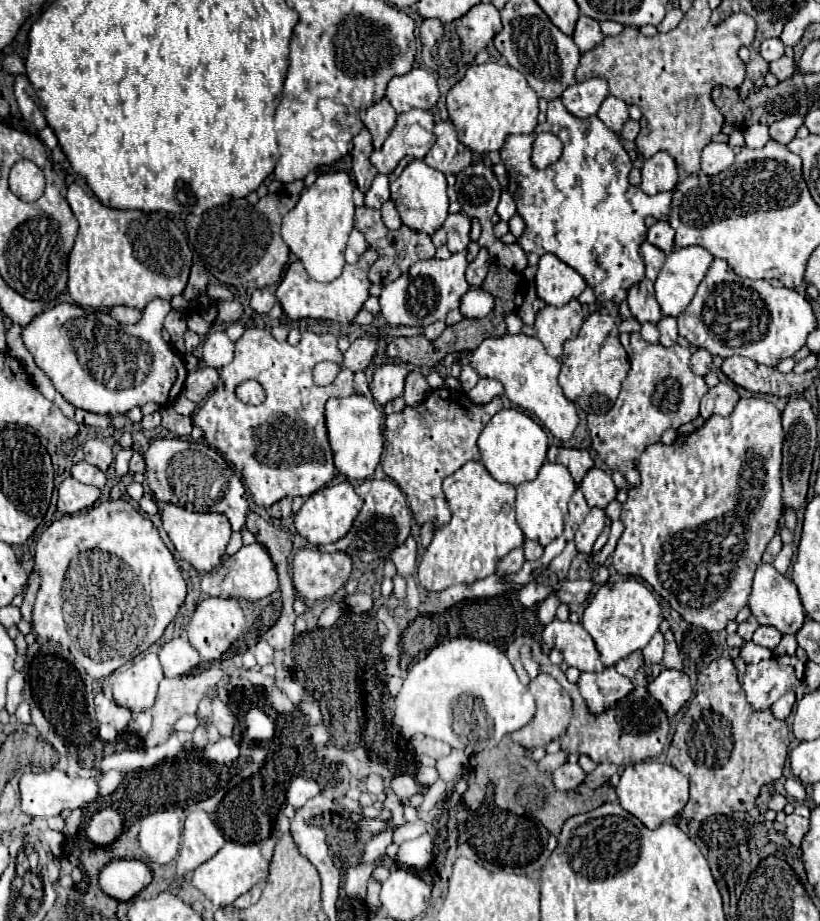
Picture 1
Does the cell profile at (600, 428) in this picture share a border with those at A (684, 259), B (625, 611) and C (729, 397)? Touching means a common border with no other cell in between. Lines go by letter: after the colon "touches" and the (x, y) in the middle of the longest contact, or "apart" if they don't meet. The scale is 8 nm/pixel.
A: apart
B: apart
C: touches (700, 400)

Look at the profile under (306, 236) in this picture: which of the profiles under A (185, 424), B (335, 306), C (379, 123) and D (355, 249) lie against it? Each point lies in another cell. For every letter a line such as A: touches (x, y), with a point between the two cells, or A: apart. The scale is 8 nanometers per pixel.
A: apart
B: touches (316, 279)
C: apart
D: touches (346, 246)

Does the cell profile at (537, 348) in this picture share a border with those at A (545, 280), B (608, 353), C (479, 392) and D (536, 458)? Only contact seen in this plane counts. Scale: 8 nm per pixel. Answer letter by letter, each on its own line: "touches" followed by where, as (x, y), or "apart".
A: apart
B: touches (562, 388)
C: touches (495, 379)
D: touches (525, 411)

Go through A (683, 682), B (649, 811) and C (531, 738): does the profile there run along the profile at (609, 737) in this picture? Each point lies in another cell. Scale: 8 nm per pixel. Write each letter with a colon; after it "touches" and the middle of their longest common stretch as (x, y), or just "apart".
A: touches (660, 704)
B: touches (640, 761)
C: touches (558, 683)

